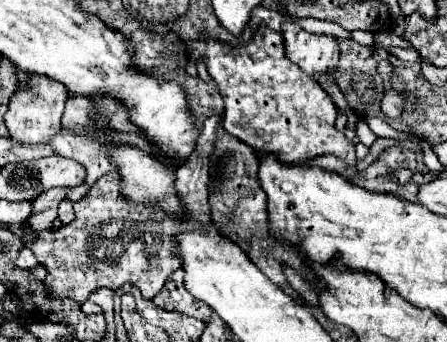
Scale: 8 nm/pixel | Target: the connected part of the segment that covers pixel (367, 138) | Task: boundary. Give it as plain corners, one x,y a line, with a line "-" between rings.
360,117
358,123
356,123
356,135
358,135
358,139
360,139
366,147
370,147
370,145
376,141
376,135
370,131
370,127
368,127
368,123
366,123
364,117

